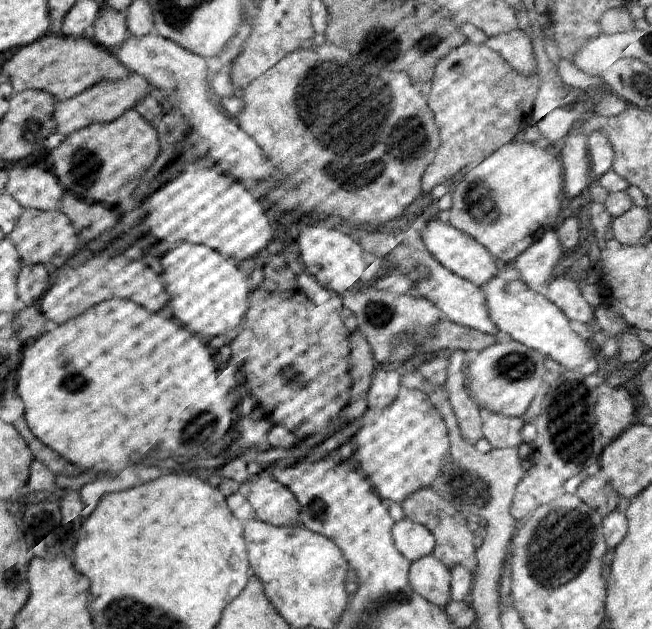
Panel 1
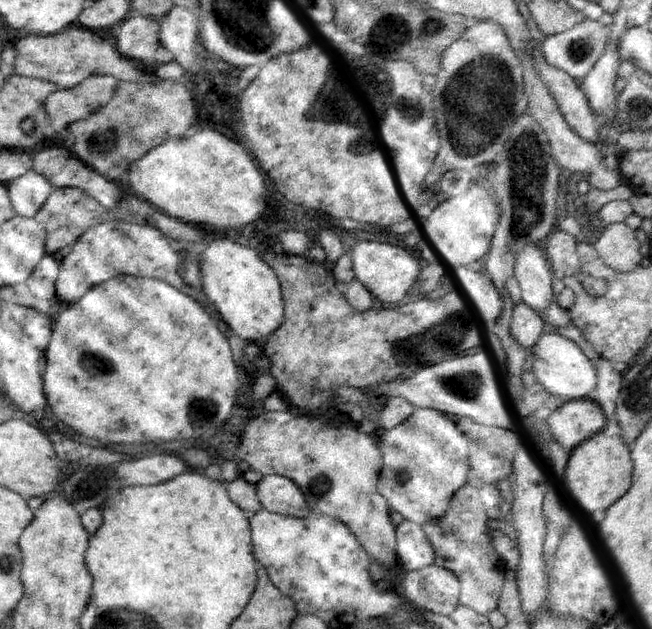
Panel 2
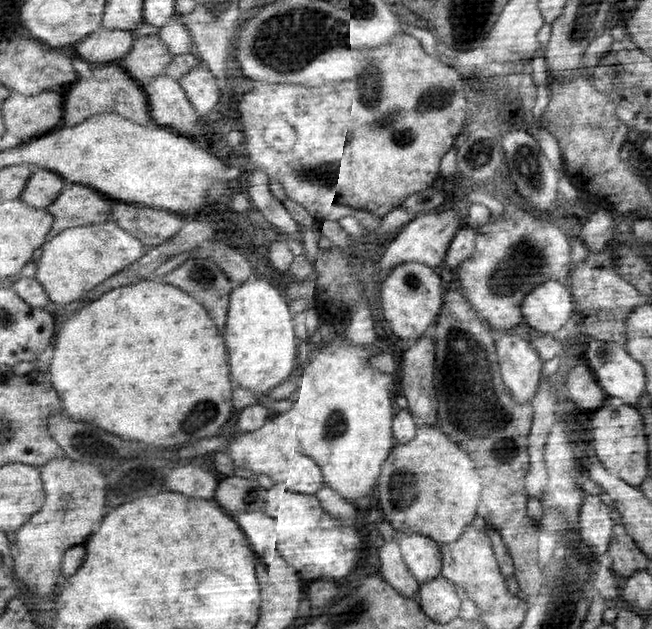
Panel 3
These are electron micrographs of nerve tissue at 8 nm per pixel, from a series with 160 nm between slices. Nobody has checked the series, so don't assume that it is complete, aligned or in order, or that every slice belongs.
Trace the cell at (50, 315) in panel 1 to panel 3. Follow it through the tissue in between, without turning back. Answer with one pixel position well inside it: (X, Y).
(79, 260)

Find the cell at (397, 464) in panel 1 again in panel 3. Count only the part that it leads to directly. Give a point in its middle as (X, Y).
(430, 486)

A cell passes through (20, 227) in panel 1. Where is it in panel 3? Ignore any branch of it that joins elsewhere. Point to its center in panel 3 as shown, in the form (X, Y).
(77, 206)

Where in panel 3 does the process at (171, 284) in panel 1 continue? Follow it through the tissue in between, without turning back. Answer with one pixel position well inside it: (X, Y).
(261, 338)

